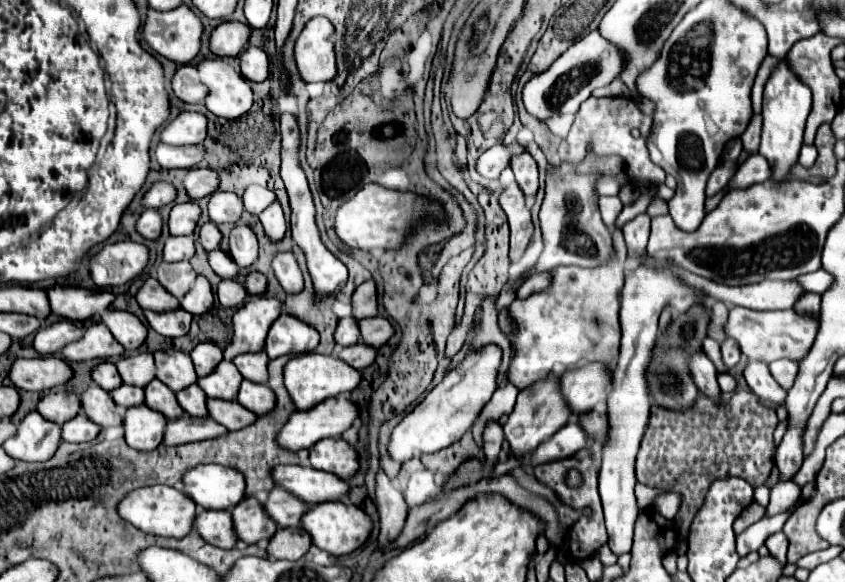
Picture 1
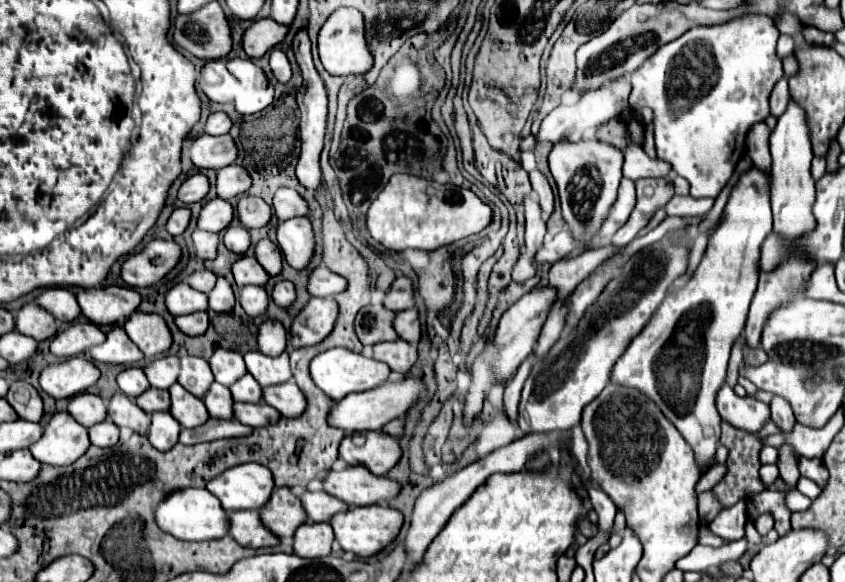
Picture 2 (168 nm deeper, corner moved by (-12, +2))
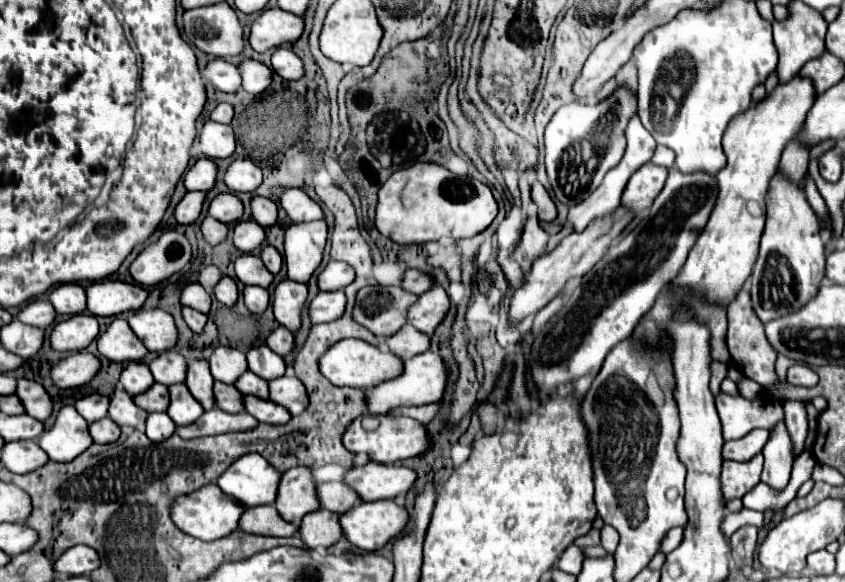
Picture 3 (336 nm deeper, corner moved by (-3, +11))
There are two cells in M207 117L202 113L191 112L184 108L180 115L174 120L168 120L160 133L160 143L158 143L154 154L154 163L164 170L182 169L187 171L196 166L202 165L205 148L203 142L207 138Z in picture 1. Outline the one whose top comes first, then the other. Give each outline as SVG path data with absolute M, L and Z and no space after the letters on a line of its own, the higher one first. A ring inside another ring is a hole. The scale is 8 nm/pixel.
M184 108L174 120L168 120L160 133L160 141L174 147L199 145L207 138L207 117Z
M160 142L154 154L156 154L154 163L160 168L164 170L182 169L187 171L202 165L205 148L203 148L203 144L174 147Z

